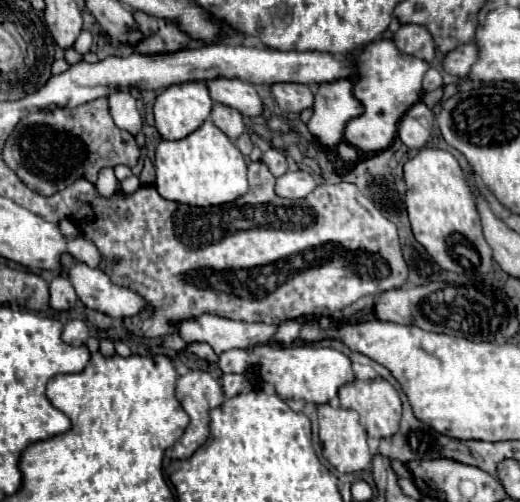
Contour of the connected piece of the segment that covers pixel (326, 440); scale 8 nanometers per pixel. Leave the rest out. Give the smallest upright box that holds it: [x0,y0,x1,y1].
[319,405,369,473]

